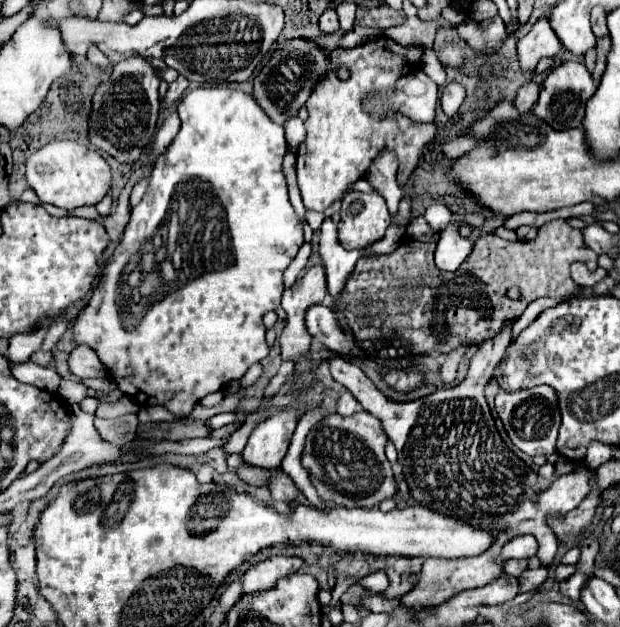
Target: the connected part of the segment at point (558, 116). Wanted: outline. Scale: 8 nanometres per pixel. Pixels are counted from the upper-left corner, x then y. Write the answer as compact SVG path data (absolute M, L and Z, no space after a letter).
M564 62L558 68L552 68L552 72L542 82L540 98L534 104L532 112L534 112L534 116L538 116L540 120L550 124L554 130L578 128L578 126L582 126L582 120L584 120L586 102L594 96L594 92L596 92L596 84L590 76L590 72L586 70L586 66L580 62Z

